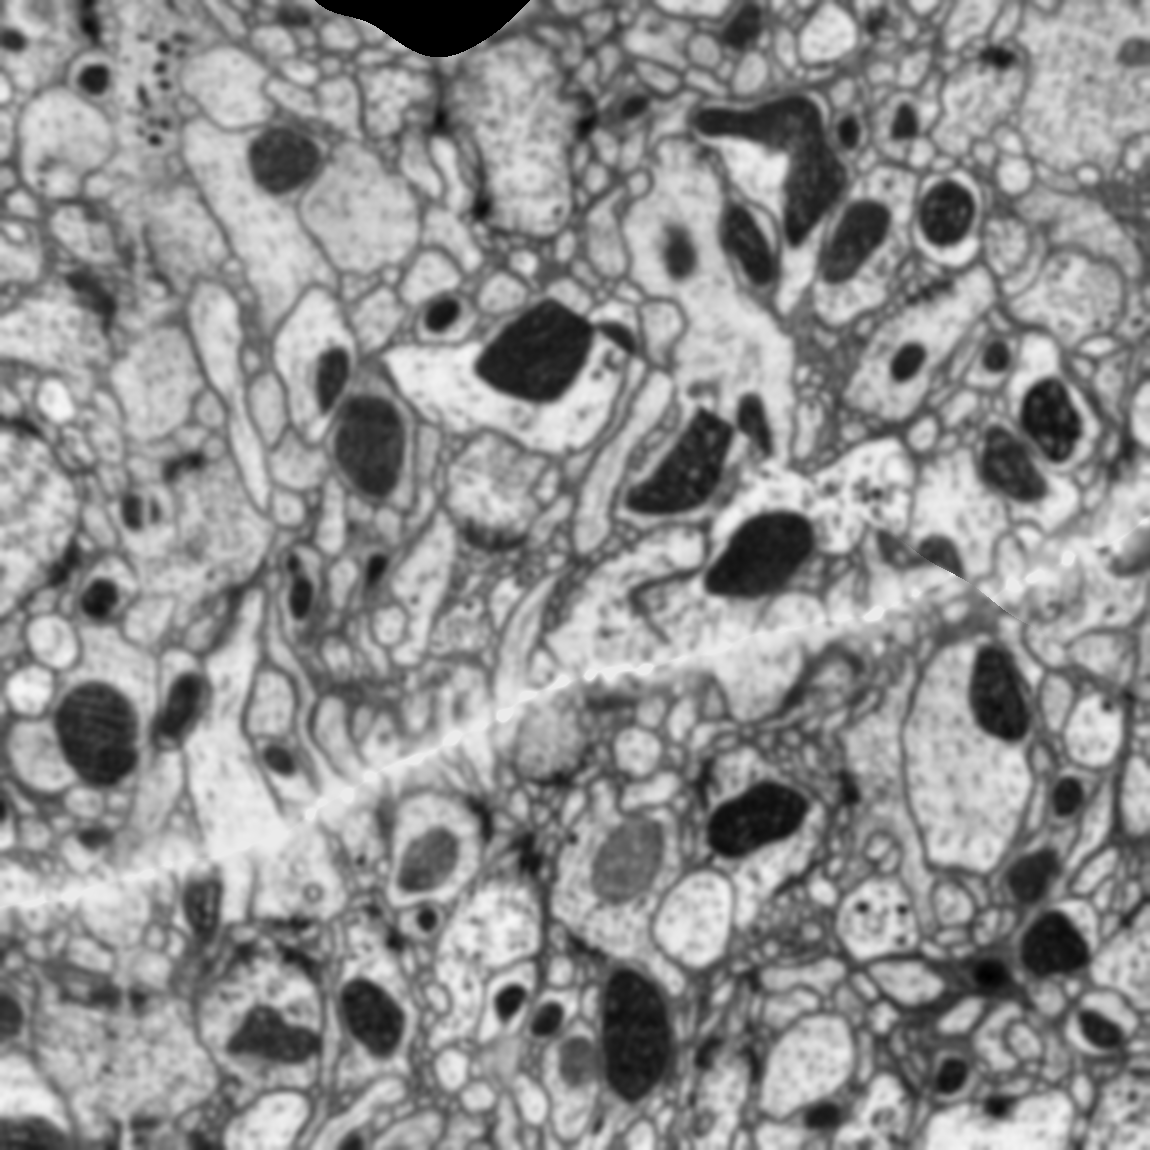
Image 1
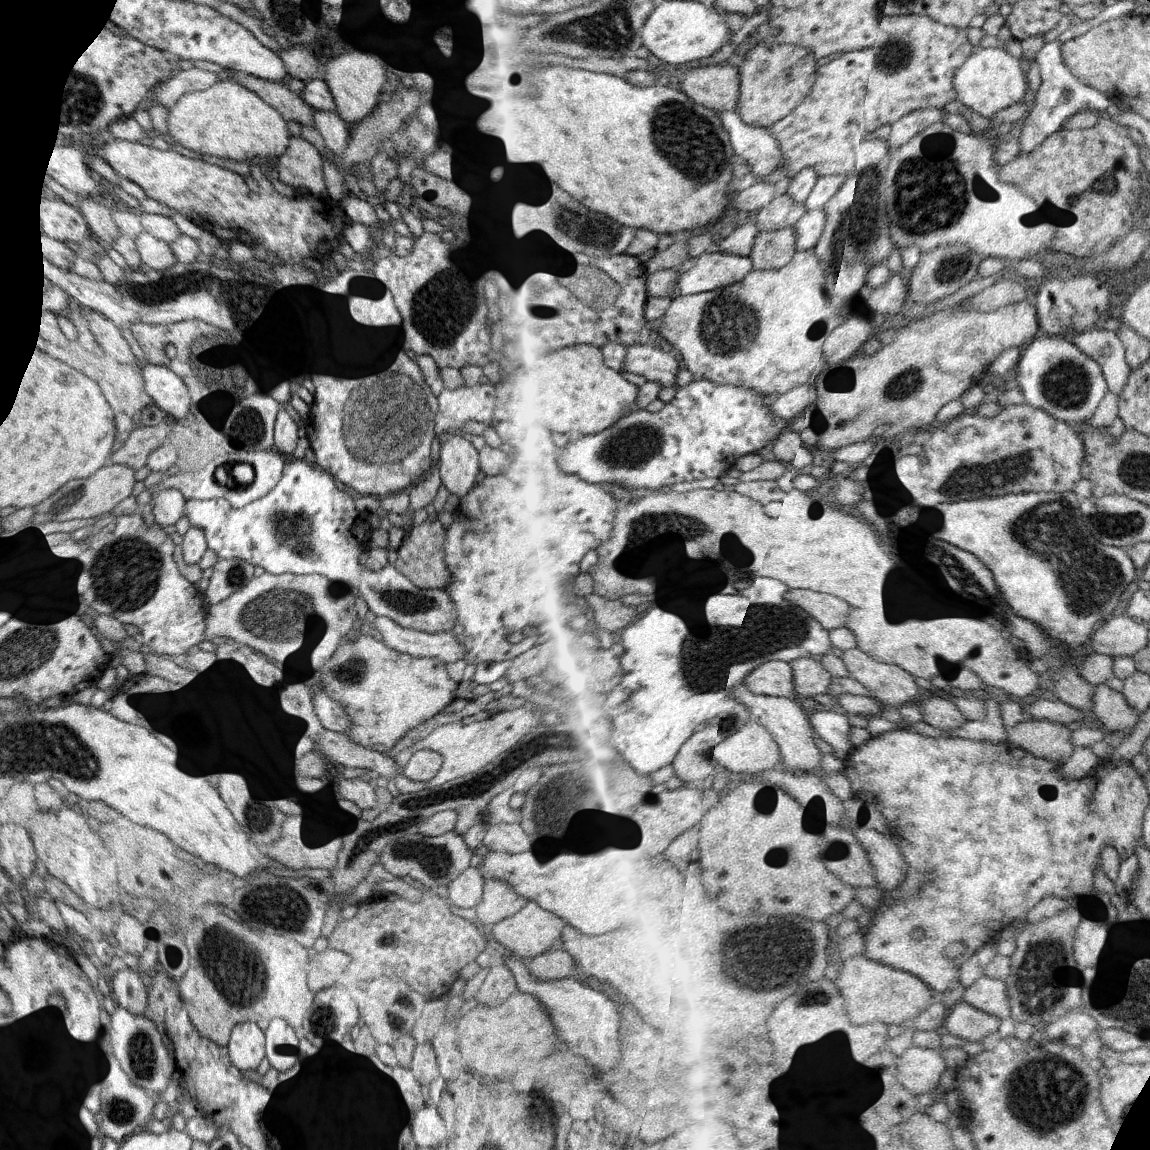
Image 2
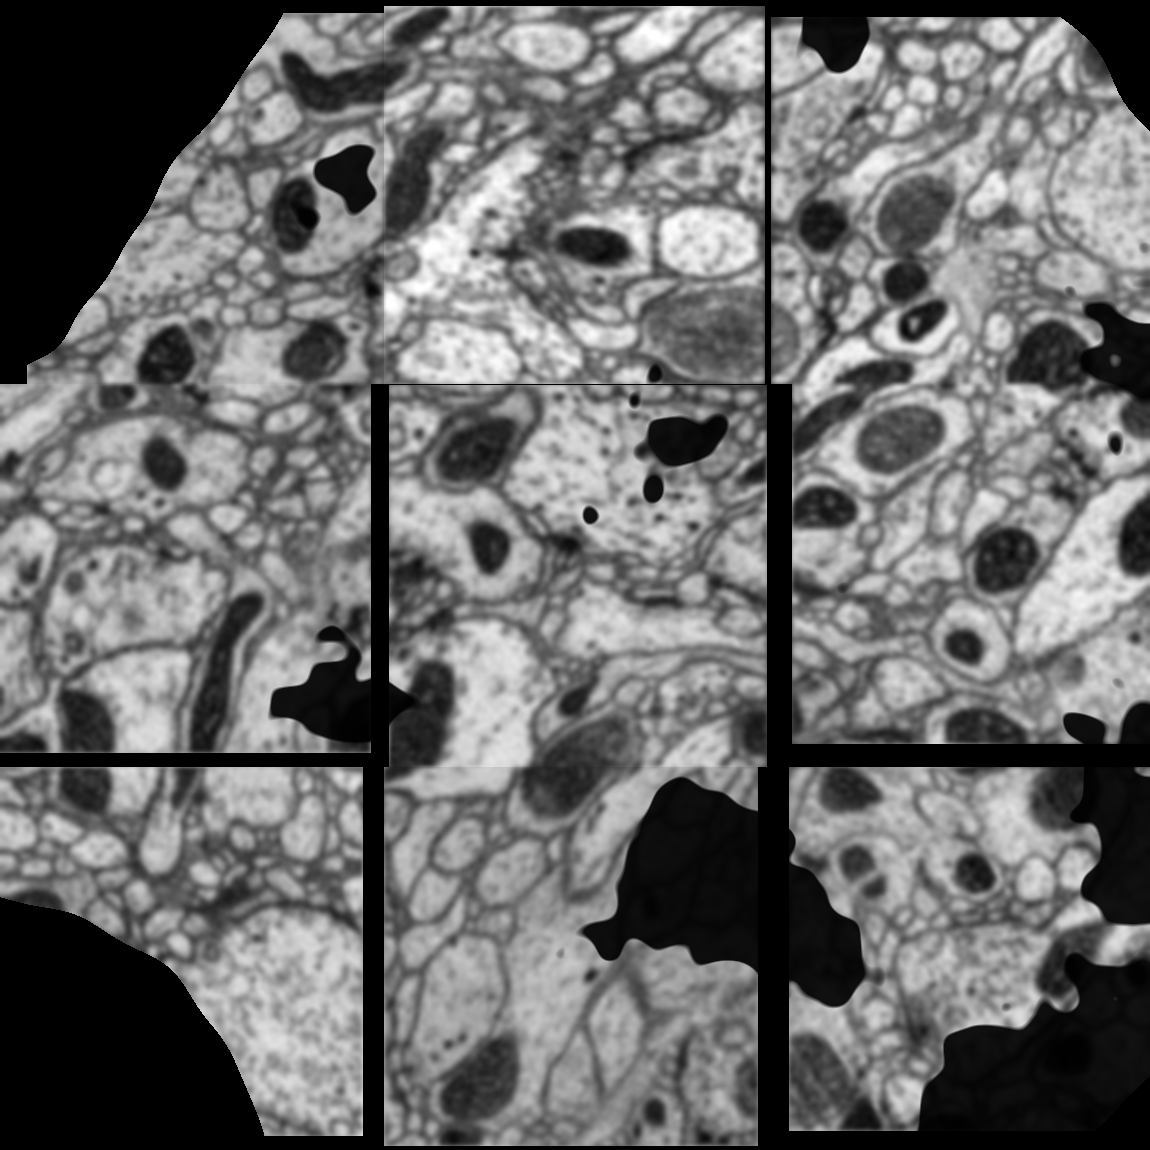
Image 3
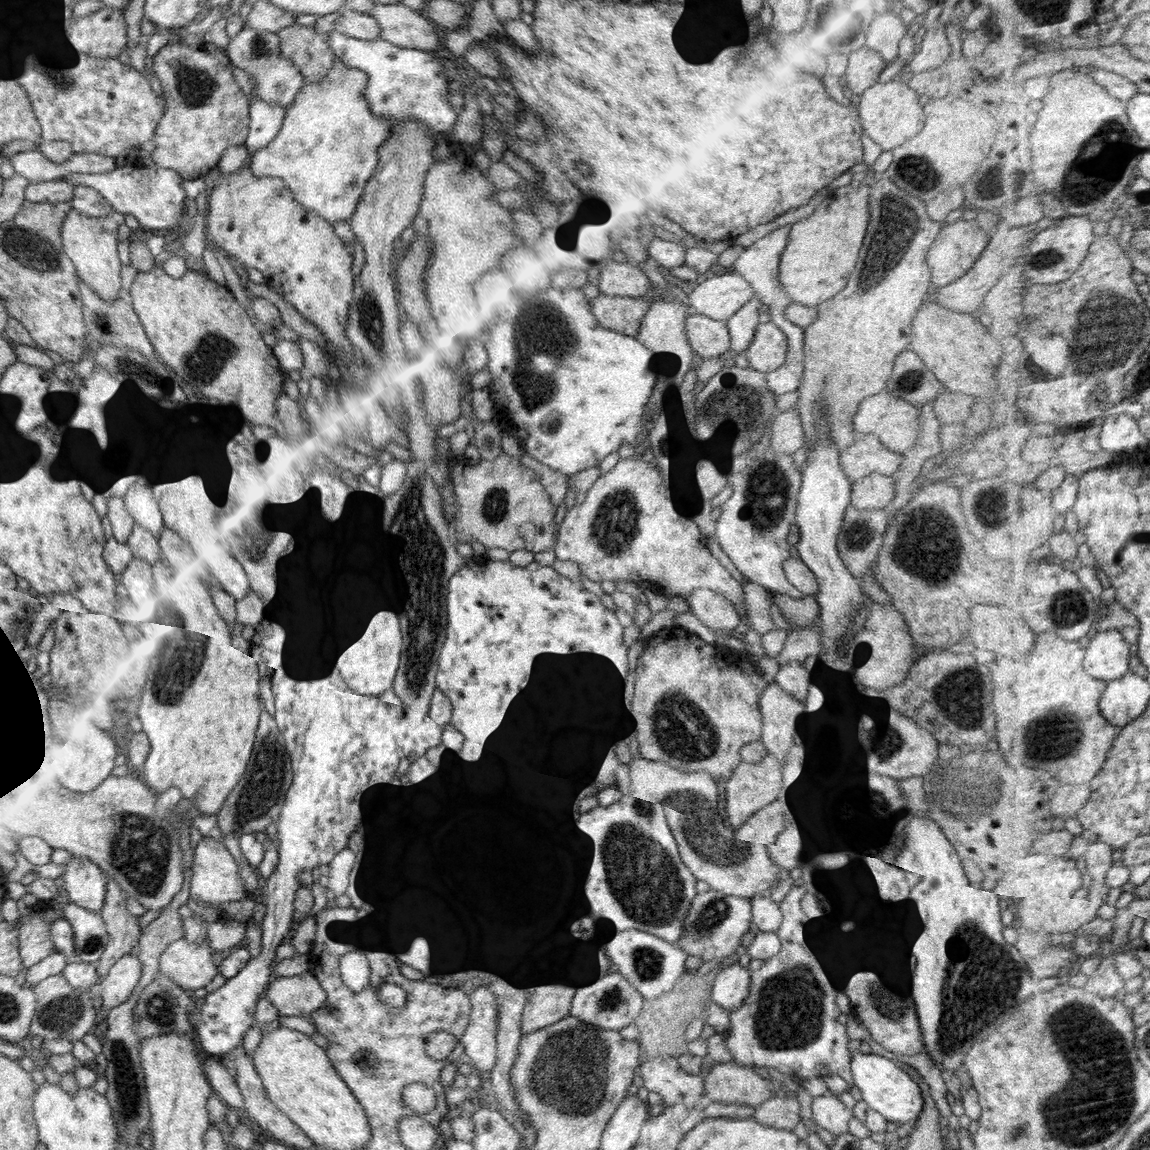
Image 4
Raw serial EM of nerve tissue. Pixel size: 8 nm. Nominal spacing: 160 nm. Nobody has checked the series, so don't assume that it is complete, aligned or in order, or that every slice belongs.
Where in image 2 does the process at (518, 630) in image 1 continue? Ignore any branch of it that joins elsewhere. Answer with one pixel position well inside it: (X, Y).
(442, 645)

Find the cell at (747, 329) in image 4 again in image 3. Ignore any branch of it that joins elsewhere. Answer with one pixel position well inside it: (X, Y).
(417, 947)

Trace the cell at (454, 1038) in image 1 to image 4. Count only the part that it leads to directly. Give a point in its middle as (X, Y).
(637, 881)

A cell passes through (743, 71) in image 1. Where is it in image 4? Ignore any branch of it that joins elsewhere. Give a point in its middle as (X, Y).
(406, 28)

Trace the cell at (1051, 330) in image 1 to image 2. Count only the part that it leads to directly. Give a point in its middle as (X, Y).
(1089, 182)

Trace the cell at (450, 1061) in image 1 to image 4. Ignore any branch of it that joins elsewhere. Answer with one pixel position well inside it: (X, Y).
(730, 987)

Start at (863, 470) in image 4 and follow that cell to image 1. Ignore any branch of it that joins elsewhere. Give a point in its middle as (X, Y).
(292, 464)

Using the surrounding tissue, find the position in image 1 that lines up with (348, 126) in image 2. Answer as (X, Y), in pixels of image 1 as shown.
(863, 972)

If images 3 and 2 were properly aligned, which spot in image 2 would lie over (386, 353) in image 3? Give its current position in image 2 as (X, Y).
(643, 377)

